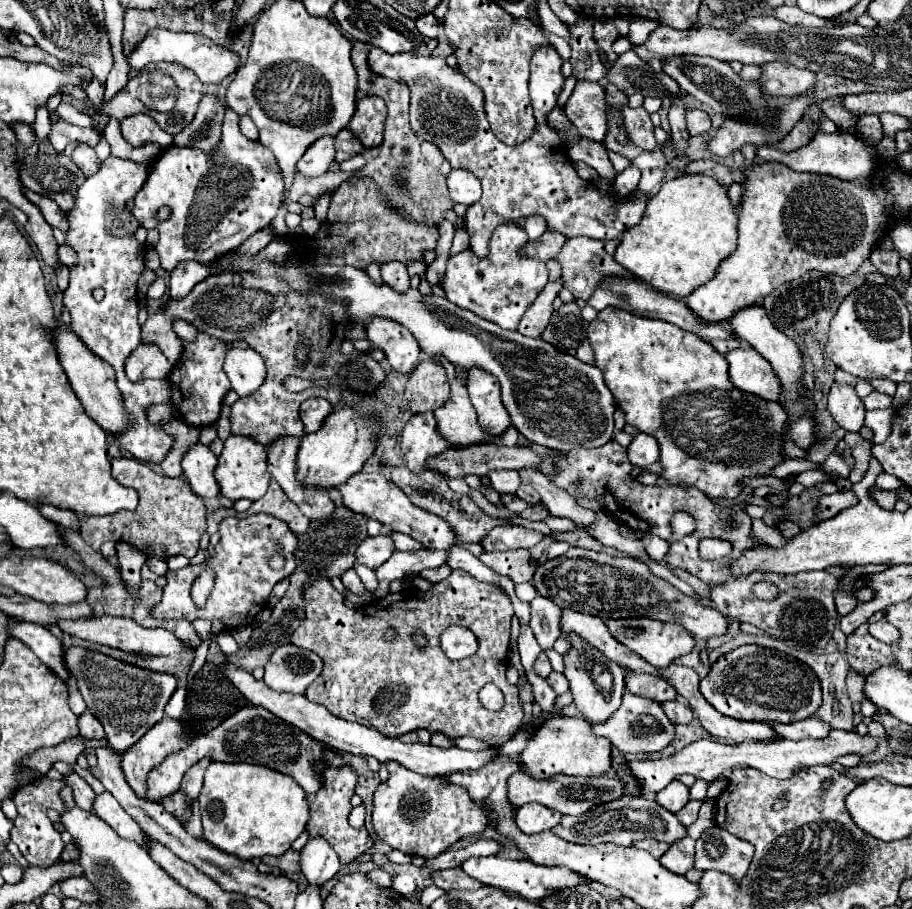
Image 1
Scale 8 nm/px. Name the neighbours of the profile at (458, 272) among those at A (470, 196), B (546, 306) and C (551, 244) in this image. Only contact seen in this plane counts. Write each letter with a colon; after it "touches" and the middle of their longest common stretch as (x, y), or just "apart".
A: apart
B: touches (530, 304)
C: touches (536, 258)

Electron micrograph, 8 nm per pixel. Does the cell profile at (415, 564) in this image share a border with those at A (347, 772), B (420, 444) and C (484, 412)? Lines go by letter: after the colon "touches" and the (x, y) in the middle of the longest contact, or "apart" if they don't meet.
A: apart
B: apart
C: apart

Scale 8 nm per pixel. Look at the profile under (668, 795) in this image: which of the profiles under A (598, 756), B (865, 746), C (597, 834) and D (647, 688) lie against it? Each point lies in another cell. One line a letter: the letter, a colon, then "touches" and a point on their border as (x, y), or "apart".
A: apart
B: touches (665, 785)
C: touches (662, 806)
D: apart

